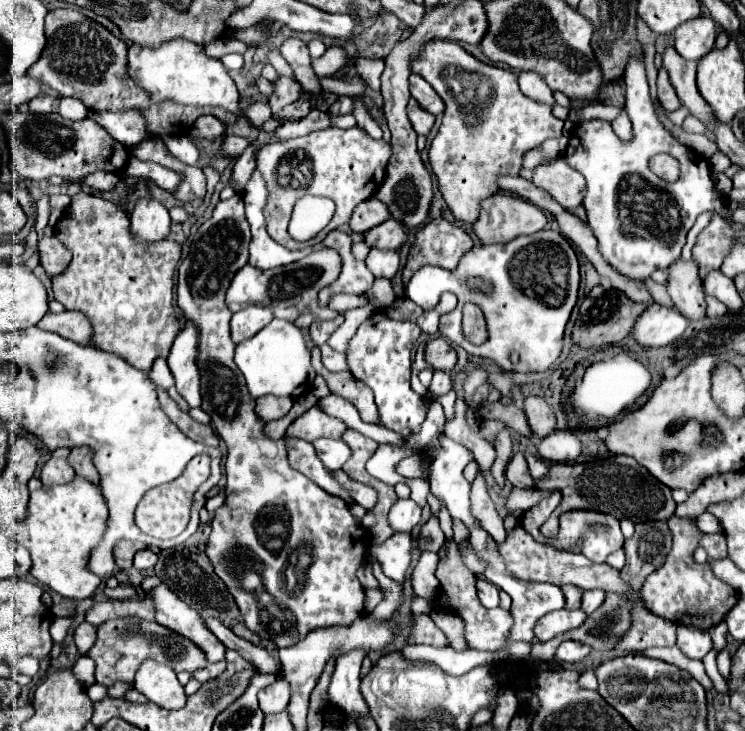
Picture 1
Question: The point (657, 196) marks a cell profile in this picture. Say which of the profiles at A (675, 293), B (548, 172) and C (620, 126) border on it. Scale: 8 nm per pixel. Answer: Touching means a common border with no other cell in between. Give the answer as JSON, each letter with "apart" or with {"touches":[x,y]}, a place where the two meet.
{"A":{"touches":[671,263]},"B":{"touches":[580,174]},"C":{"touches":[631,128]}}

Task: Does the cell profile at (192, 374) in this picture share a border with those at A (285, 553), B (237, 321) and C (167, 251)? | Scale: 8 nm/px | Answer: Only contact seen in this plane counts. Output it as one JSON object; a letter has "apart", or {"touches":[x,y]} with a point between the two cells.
{"A":{"touches":[196,360]},"B":"apart","C":{"touches":[172,343]}}

